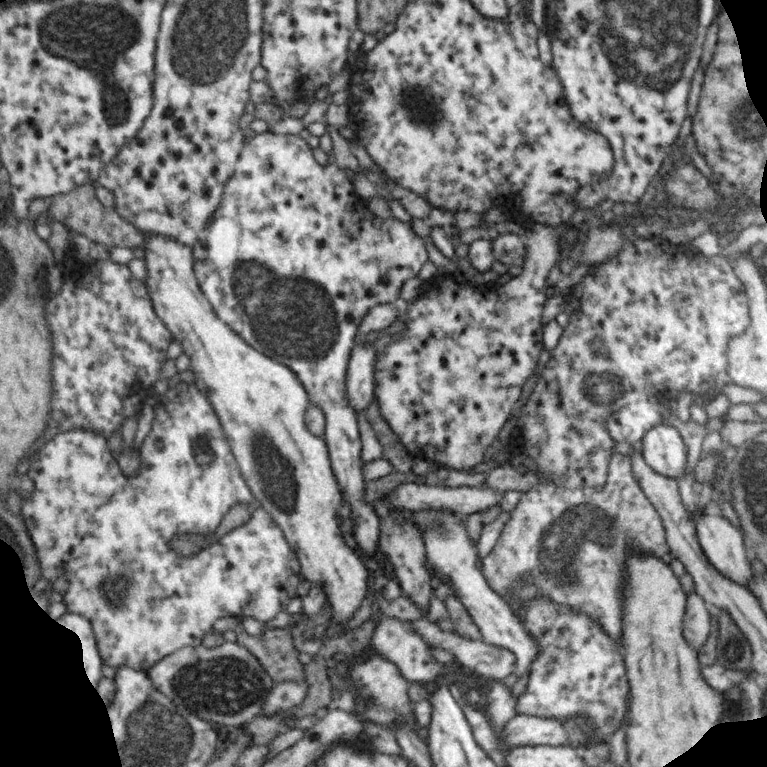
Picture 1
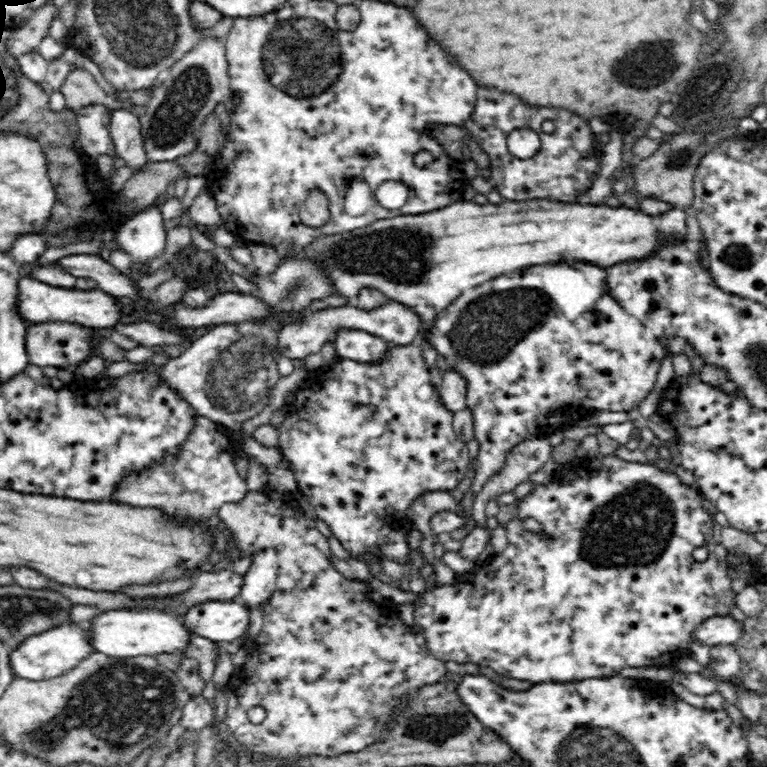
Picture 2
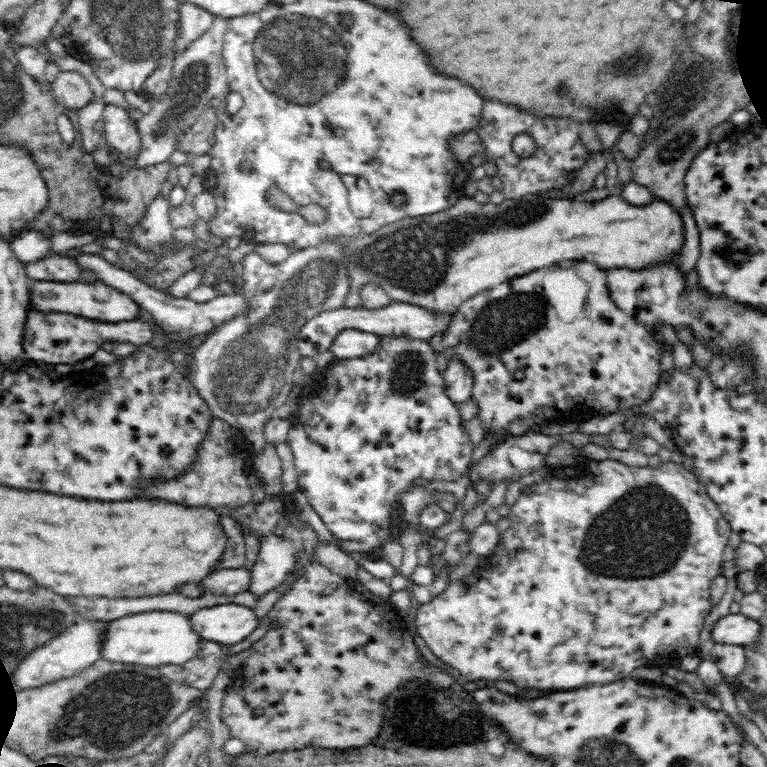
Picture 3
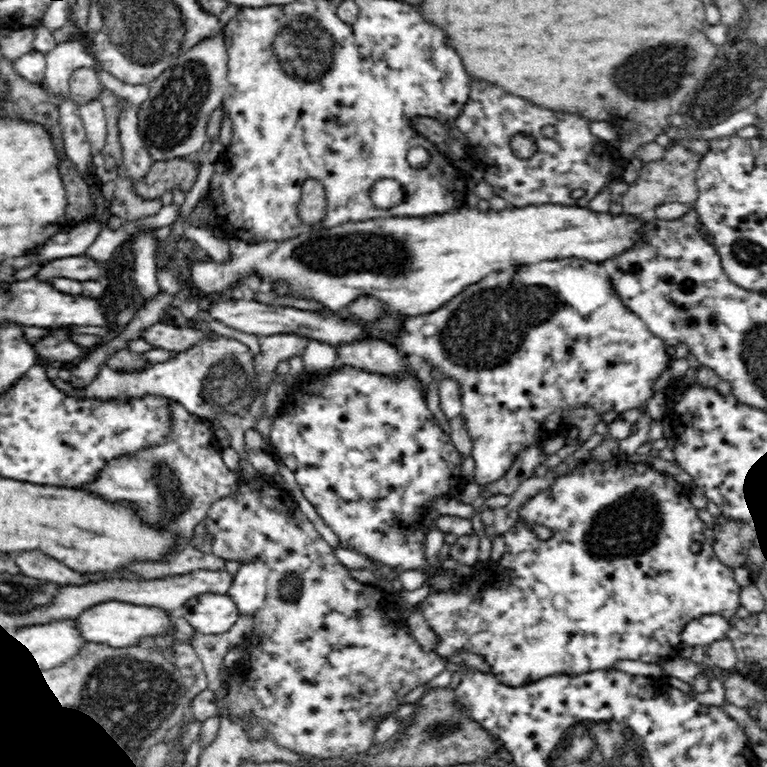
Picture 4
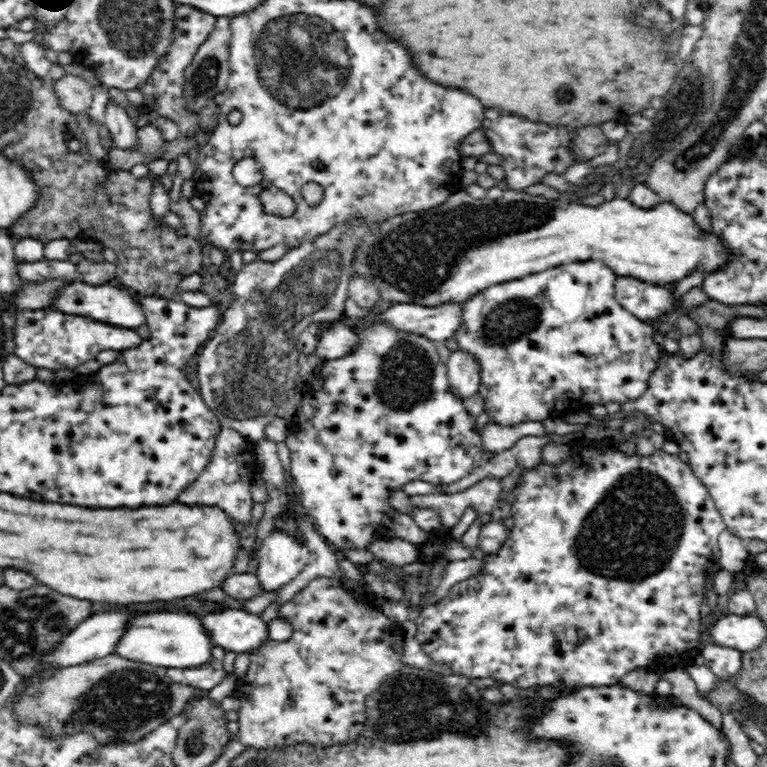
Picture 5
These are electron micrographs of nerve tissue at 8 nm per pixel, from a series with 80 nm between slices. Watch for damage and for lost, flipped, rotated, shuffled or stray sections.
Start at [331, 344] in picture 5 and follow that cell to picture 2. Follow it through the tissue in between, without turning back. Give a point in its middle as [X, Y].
[361, 346]

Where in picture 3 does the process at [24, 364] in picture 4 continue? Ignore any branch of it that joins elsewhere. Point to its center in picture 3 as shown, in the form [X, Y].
[5, 274]

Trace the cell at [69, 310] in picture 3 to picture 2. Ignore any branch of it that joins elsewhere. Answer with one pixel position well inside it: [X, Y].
[95, 309]

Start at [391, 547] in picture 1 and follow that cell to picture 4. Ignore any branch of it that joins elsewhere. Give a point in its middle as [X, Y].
[173, 339]

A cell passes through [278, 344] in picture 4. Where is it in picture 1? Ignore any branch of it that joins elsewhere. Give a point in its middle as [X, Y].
[412, 496]

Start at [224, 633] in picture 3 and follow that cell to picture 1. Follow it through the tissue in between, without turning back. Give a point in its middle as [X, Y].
[661, 445]

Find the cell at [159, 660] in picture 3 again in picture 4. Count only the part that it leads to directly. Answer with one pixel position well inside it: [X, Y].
[118, 624]

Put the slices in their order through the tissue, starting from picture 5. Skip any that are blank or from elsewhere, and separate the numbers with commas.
5, 3, 2, 4, 1

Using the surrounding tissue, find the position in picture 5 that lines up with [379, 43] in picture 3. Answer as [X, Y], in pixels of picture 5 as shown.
[379, 41]

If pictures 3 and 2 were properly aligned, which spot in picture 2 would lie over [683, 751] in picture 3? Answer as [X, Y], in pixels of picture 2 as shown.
[679, 756]

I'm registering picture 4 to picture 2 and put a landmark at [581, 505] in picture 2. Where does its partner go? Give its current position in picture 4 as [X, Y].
[579, 505]

